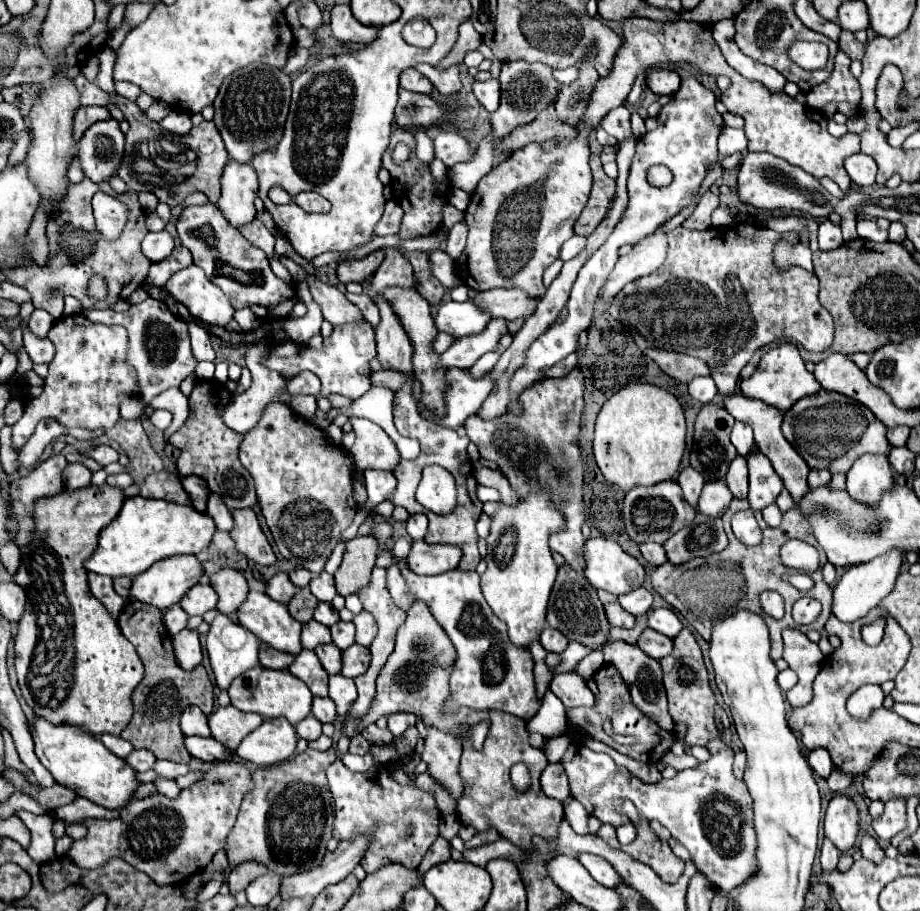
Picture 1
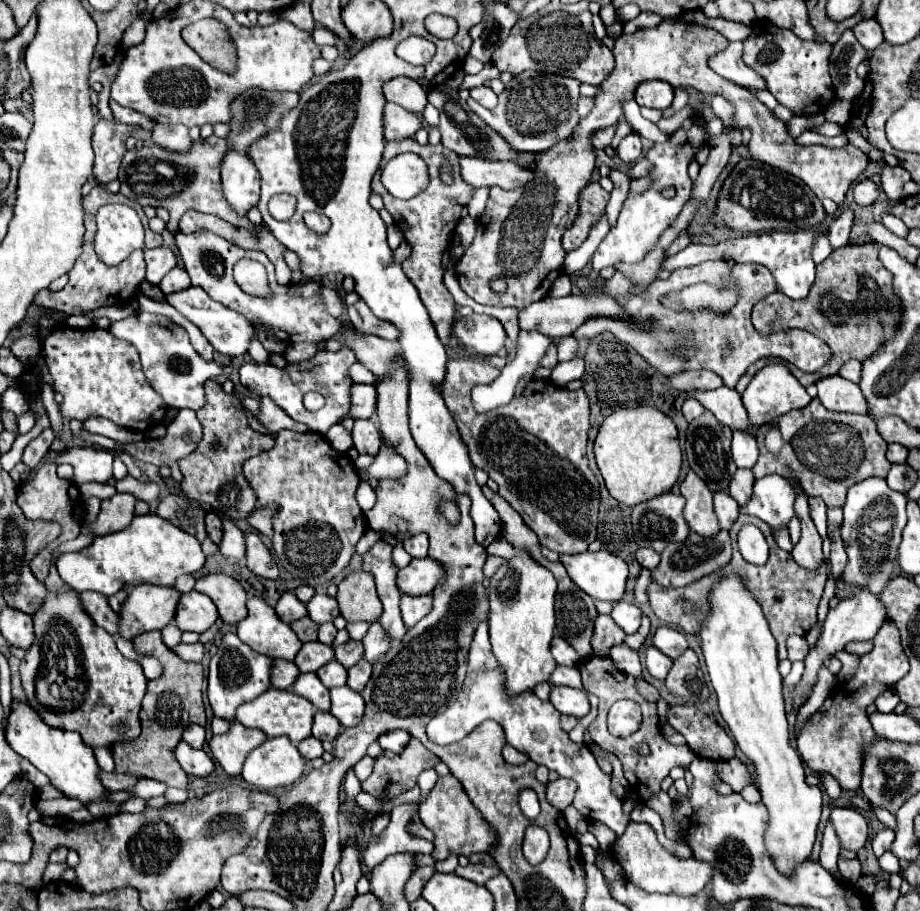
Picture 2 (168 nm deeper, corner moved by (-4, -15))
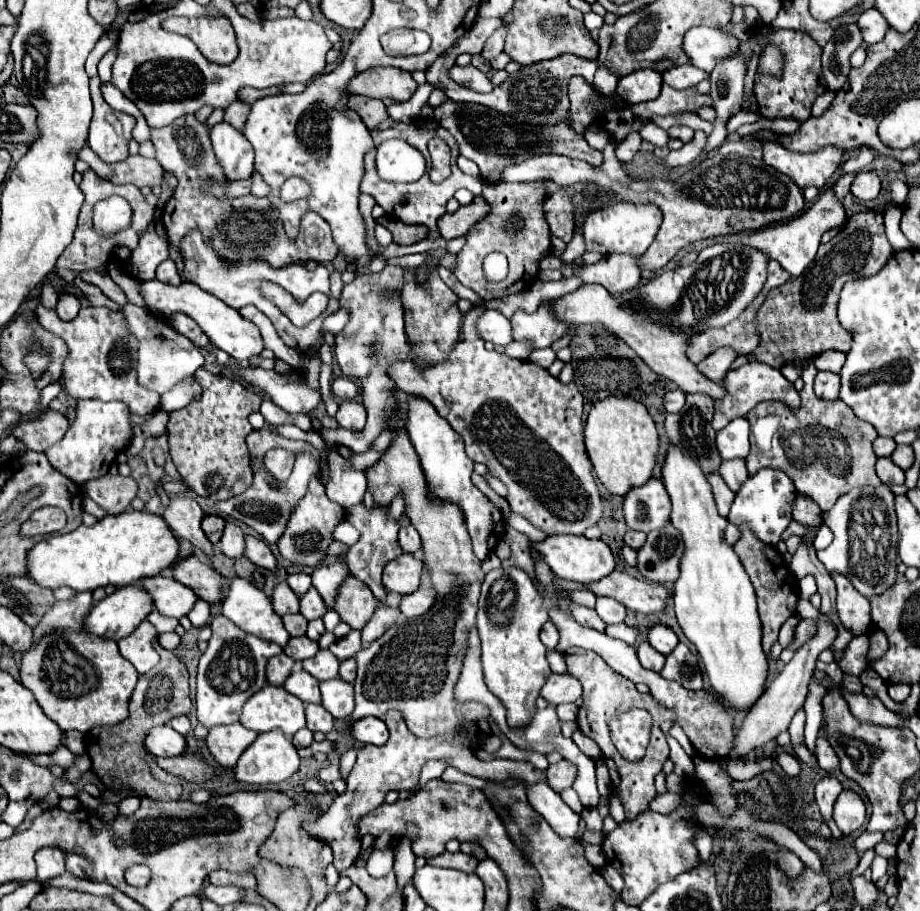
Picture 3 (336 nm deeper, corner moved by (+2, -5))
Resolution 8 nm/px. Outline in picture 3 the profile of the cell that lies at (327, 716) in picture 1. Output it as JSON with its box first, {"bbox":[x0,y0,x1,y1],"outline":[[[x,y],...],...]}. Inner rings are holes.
{"bbox":[305,703,335,733],"outline":[[[307,703],[305,705],[305,715],[307,715],[307,729],[321,731],[321,733],[329,733],[335,725],[335,719],[331,717],[331,713],[327,713],[323,709],[323,705],[315,705],[315,703]]]}

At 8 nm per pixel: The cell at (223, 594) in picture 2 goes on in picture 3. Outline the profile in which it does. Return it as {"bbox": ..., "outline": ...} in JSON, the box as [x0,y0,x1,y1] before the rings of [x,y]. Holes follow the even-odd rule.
{"bbox":[173,555,227,605],"outline":[[[197,555],[177,561],[173,565],[173,579],[193,589],[195,595],[209,605],[219,603],[223,599],[223,591],[227,589],[225,577],[221,577],[215,569],[203,563]]]}

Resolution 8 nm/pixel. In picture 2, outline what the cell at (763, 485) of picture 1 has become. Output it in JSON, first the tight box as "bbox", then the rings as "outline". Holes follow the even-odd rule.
{"bbox":[741,475,795,529],"outline":[[[767,475],[755,481],[753,497],[745,507],[741,507],[741,511],[759,517],[771,529],[779,529],[785,527],[791,517],[795,517],[793,501],[795,491],[791,483],[781,475]]]}

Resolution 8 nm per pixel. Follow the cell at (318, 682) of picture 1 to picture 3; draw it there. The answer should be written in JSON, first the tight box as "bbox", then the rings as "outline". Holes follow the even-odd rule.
{"bbox":[283,669,321,703],"outline":[[[295,669],[289,679],[283,685],[291,695],[299,697],[303,703],[321,703],[321,693],[319,693],[319,681],[311,677],[303,669]]]}

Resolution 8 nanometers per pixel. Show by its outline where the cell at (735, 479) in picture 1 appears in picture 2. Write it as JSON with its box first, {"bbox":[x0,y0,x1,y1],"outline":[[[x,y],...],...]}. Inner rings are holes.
{"bbox":[729,469,755,507],"outline":[[[739,469],[729,483],[729,495],[743,507],[753,493],[753,483],[755,483],[753,473],[749,469]]]}

